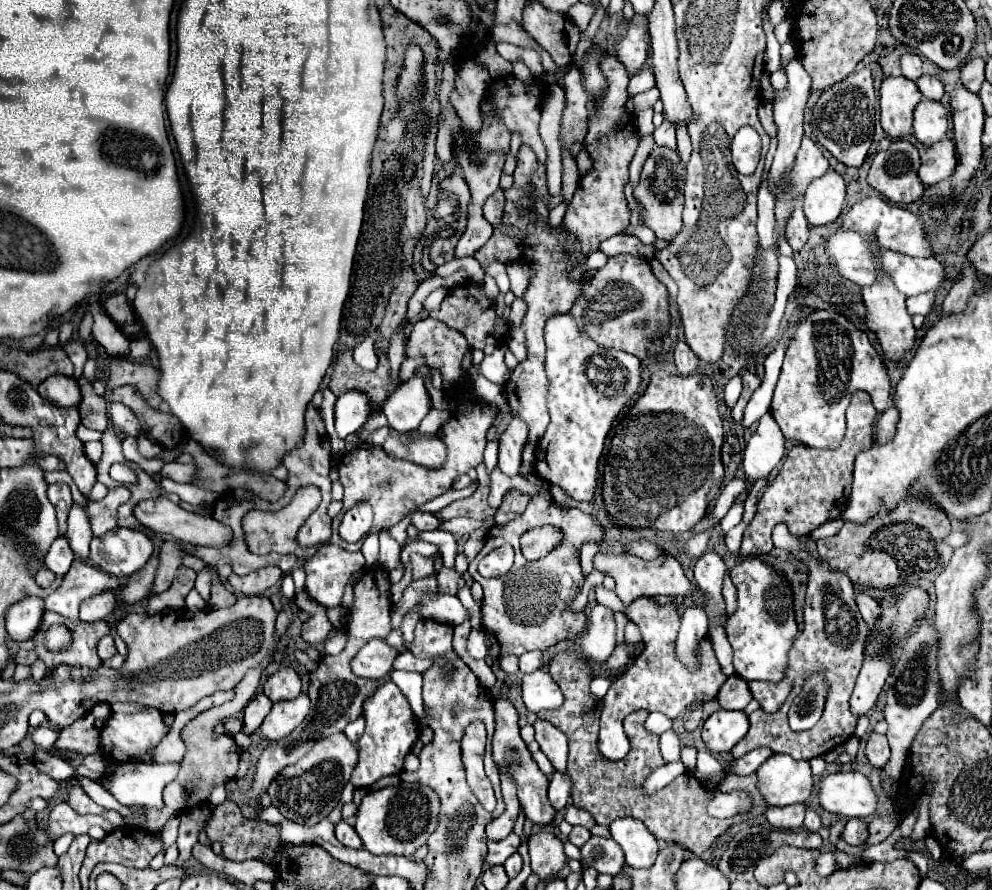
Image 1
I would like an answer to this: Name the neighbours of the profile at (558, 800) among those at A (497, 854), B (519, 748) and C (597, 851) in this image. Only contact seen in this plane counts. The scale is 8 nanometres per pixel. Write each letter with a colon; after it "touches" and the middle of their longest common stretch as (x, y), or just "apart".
A: apart
B: touches (548, 797)
C: apart

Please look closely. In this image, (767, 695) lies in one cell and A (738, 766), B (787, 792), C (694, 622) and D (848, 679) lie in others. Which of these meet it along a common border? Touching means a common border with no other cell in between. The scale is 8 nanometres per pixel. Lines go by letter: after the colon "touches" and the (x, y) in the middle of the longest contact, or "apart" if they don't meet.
A: apart
B: apart
C: apart
D: touches (784, 701)

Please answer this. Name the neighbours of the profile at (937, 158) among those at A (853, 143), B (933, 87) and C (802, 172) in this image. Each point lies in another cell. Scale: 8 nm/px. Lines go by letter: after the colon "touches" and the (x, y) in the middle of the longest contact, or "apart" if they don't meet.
A: apart
B: apart
C: apart

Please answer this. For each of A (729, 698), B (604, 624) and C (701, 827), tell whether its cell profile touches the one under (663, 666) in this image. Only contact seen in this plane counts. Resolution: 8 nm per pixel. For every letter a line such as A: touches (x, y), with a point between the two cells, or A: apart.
A: touches (720, 687)
B: touches (605, 606)
C: touches (623, 731)

